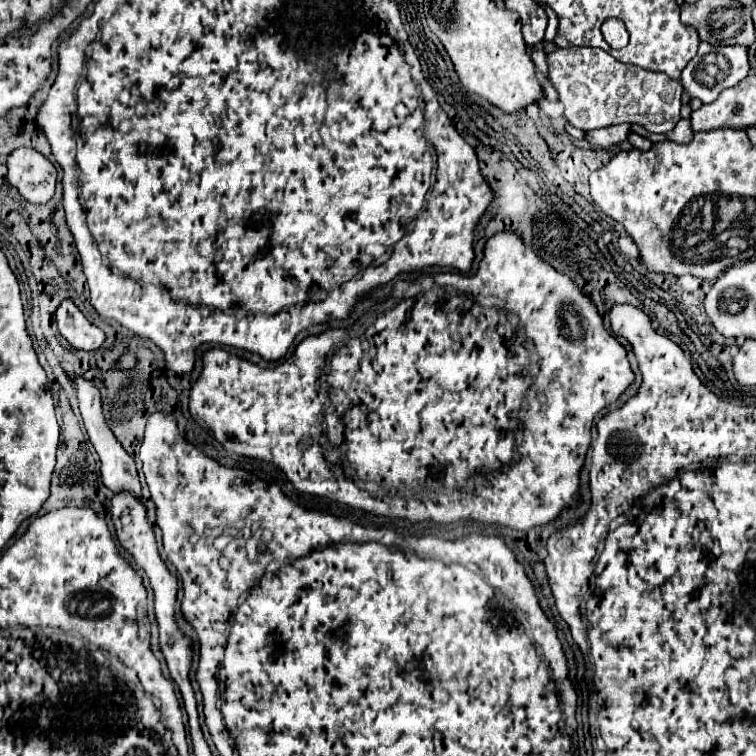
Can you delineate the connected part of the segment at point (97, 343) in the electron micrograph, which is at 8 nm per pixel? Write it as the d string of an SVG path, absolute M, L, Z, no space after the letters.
M64 300L56 310L56 324L60 334L78 350L98 350L104 342L104 332L90 324L72 300Z

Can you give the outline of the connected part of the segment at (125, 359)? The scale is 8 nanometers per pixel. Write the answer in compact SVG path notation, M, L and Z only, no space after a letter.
M132 352L122 354L122 356L116 360L116 364L114 364L116 370L132 370L134 366L136 366L136 356L134 356Z

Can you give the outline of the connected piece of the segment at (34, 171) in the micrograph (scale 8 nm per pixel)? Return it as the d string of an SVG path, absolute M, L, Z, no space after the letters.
M16 148L8 160L8 182L32 204L46 204L54 196L56 168L34 148Z

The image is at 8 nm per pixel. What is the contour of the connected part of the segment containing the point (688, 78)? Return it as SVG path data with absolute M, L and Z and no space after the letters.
M702 42L702 48L698 50L698 54L692 58L692 62L682 70L682 84L686 86L686 92L692 98L700 98L702 102L714 102L722 90L736 86L740 80L744 80L748 76L750 70L750 62L748 62L748 48L746 46L728 46L728 48L718 48L716 54L716 64L708 64L706 56L714 54L716 50Z

